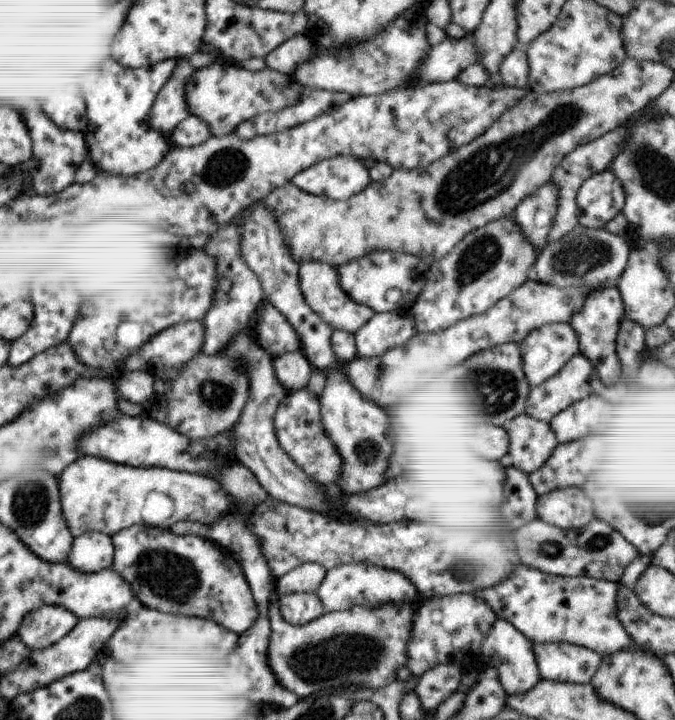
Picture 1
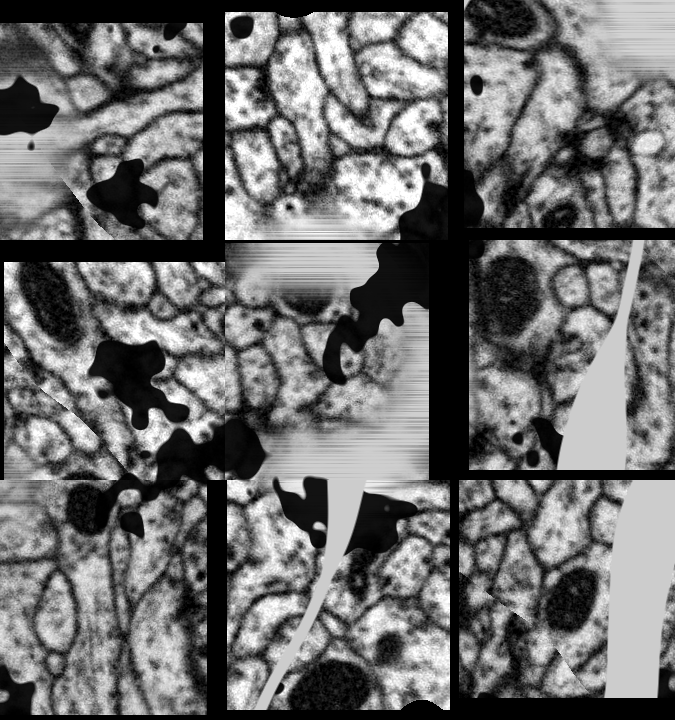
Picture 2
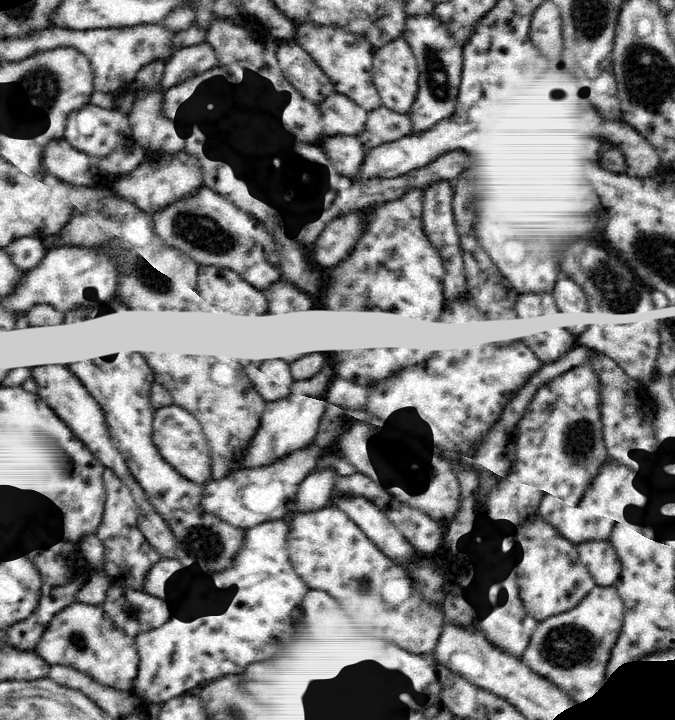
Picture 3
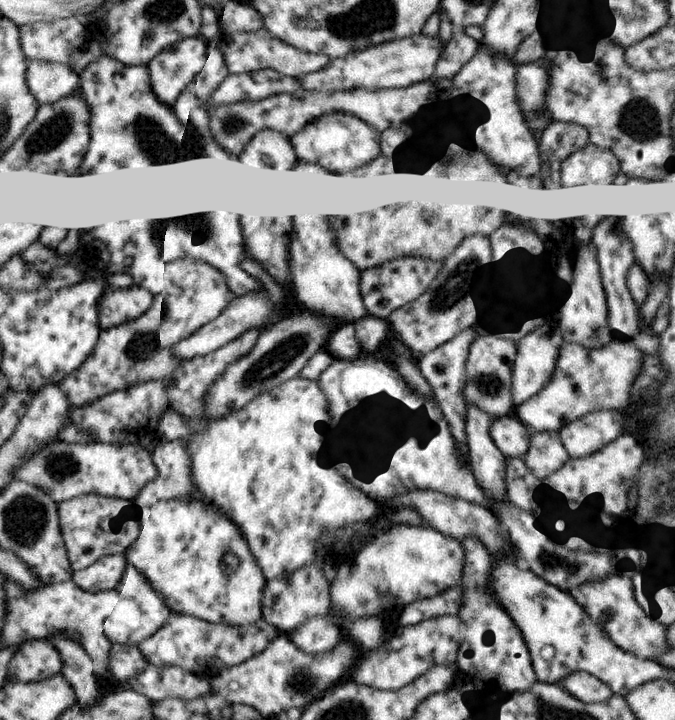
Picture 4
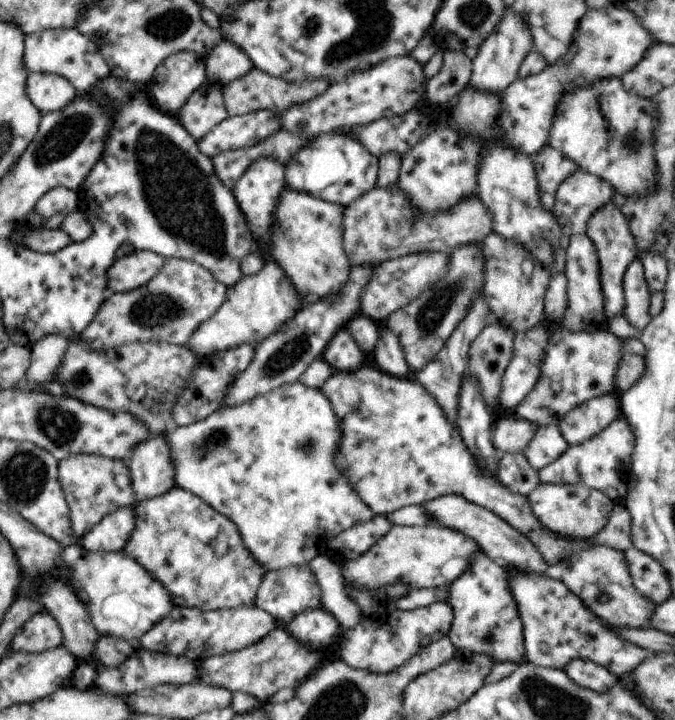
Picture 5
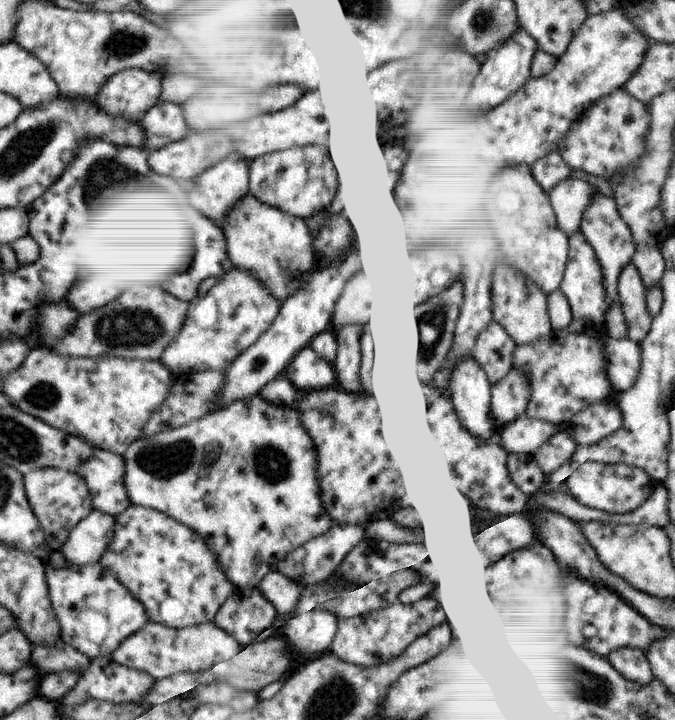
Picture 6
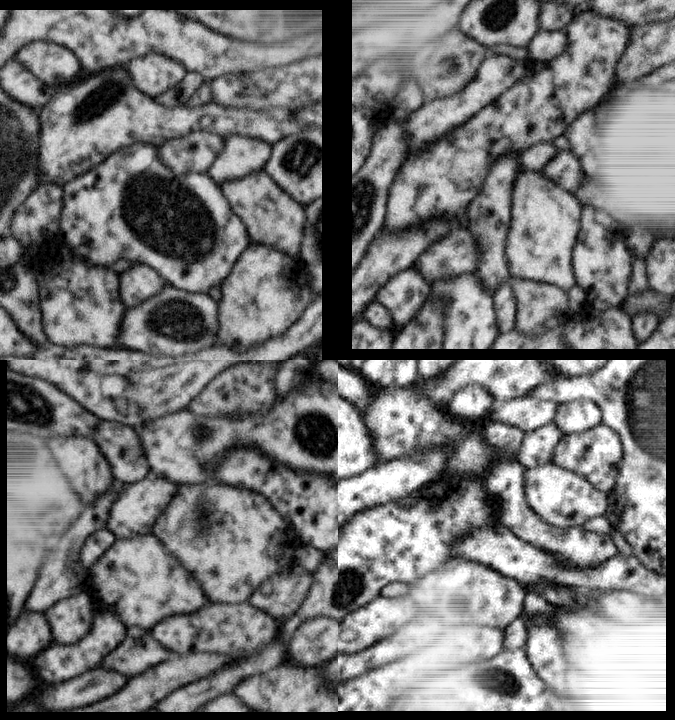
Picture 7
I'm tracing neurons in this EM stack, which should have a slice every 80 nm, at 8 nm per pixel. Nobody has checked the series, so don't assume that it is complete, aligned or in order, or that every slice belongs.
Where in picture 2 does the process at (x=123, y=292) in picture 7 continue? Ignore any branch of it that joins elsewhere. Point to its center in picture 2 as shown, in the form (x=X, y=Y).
(x=257, y=165)

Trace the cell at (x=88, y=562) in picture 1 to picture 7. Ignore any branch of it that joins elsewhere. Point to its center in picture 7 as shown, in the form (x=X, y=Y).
(x=139, y=505)

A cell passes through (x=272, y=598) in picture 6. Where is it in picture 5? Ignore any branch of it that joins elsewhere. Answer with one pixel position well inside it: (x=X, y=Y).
(x=327, y=570)

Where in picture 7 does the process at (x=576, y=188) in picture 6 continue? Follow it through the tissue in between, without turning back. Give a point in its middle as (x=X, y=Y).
(x=564, y=170)

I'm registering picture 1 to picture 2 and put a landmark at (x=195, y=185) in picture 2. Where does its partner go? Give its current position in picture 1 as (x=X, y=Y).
(x=370, y=261)

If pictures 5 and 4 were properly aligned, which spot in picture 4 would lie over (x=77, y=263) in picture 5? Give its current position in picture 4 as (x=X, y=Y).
(x=73, y=301)

